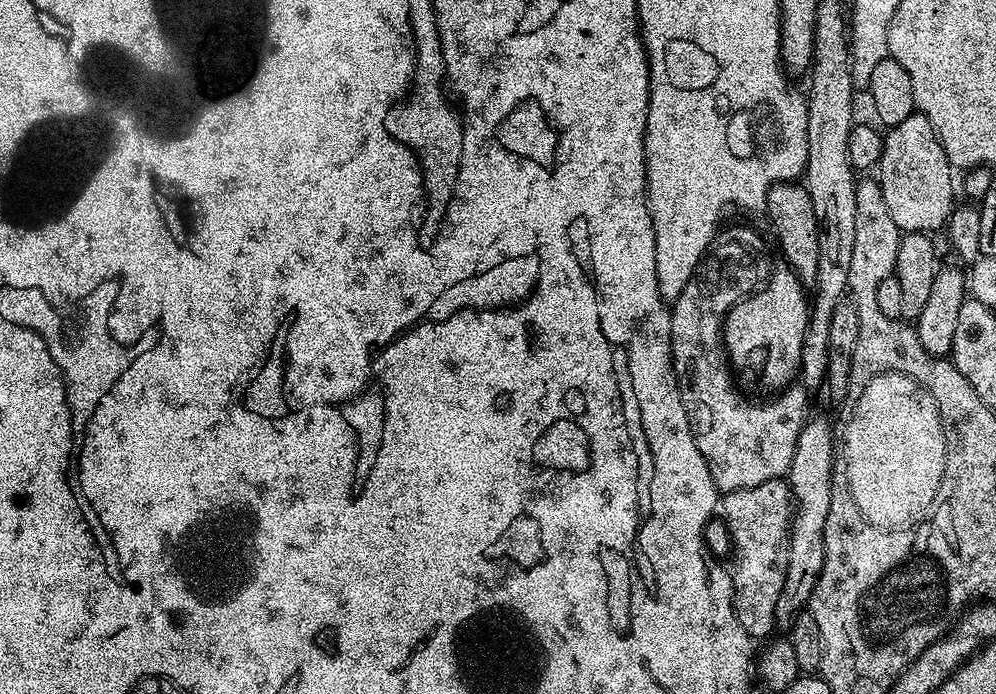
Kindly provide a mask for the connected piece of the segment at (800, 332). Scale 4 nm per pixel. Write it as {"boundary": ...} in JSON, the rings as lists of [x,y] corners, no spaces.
{"boundary":[[[781,266],[769,278],[768,285],[766,284],[767,280],[763,287],[739,300],[728,311],[728,317],[724,320],[724,349],[728,351],[728,359],[737,373],[745,372],[746,375],[753,376],[764,388],[783,390],[800,370],[804,331],[808,329],[810,315],[810,300],[807,295],[804,297],[805,285],[801,284],[795,272],[787,266]]]}

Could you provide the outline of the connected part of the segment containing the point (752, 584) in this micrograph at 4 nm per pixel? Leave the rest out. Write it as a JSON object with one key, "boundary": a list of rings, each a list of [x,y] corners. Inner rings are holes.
{"boundary":[[[787,479],[762,482],[760,486],[750,486],[746,490],[734,490],[723,493],[722,512],[728,523],[728,536],[732,539],[732,605],[738,618],[740,628],[753,638],[773,635],[772,627],[778,624],[775,607],[778,596],[782,594],[782,586],[786,586],[786,570],[788,569],[788,541],[790,539],[790,509],[794,501]]]}

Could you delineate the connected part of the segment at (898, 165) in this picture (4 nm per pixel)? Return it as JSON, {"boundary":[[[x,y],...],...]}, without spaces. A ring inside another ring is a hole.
{"boundary":[[[912,112],[910,118],[898,122],[898,126],[887,129],[883,133],[883,138],[884,146],[878,165],[878,179],[882,198],[886,198],[886,210],[890,210],[890,218],[894,218],[894,226],[898,226],[904,234],[909,232],[932,234],[935,233],[935,228],[943,229],[954,207],[954,201],[952,201],[954,169],[946,158],[946,150],[942,150],[942,142],[934,126],[930,126],[930,118],[926,118],[921,112]]]}

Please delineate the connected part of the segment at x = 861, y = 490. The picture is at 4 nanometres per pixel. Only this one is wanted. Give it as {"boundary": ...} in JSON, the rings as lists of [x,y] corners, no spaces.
{"boundary":[[[877,372],[871,377],[872,380],[860,392],[856,405],[852,408],[852,417],[844,428],[844,472],[843,475],[848,481],[848,492],[854,498],[858,510],[868,522],[876,528],[910,528],[925,519],[926,513],[936,503],[936,495],[940,489],[940,483],[946,470],[948,461],[948,447],[946,446],[946,434],[942,430],[942,418],[934,398],[916,379],[906,372]]]}

